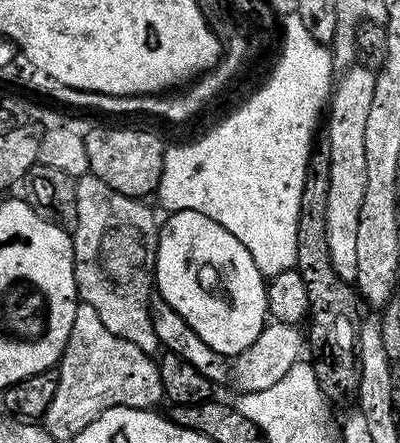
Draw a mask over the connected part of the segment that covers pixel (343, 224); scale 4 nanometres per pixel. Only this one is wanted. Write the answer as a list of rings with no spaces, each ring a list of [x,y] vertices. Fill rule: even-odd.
[[[360,64],[351,65],[337,81],[328,104],[326,139],[330,142],[331,154],[330,187],[326,206],[328,250],[331,252],[332,266],[347,282],[356,277],[356,230],[360,226],[360,208],[367,190],[364,133],[376,80],[377,73],[374,70]]]

